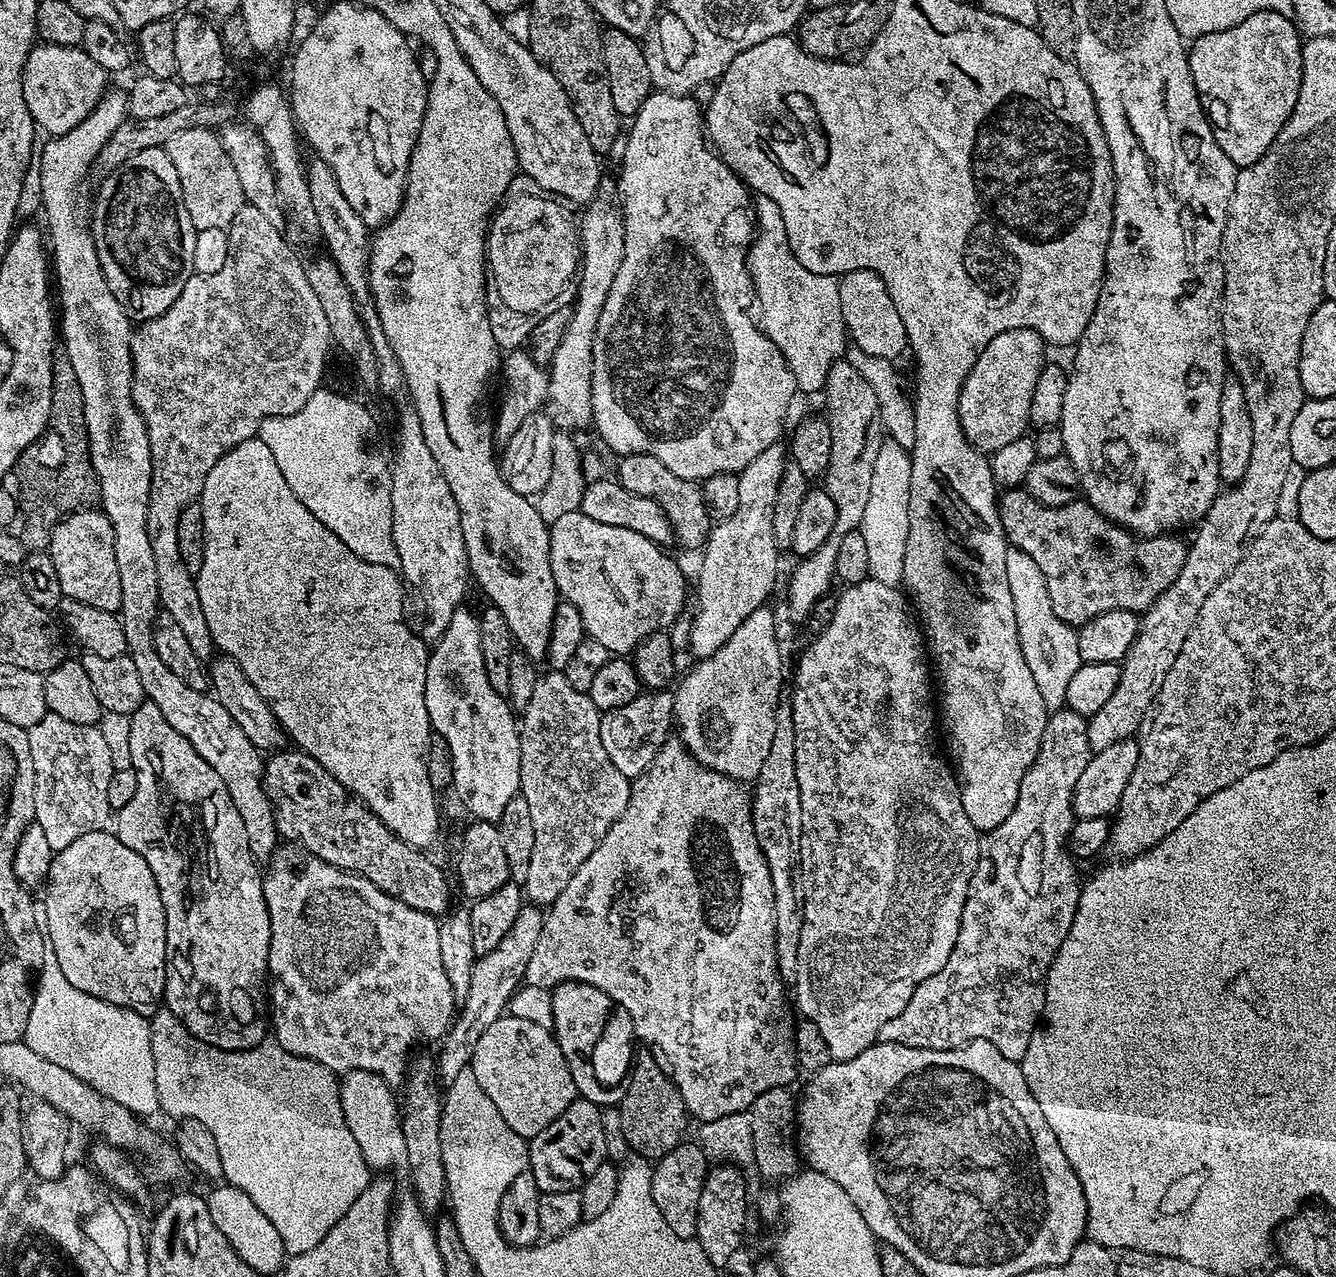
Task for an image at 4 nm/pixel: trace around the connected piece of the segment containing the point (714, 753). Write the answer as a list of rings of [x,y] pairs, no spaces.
[[[765,606],[754,610],[754,614],[750,614],[750,618],[746,618],[746,622],[742,622],[742,626],[738,626],[738,630],[734,630],[734,634],[730,634],[730,638],[722,645],[720,649],[710,658],[704,658],[699,661],[697,668],[692,668],[684,676],[684,681],[680,685],[677,683],[674,688],[674,728],[678,733],[678,739],[688,752],[703,768],[714,770],[718,774],[728,776],[731,780],[741,782],[755,782],[758,778],[758,770],[762,770],[762,761],[766,759],[766,754],[770,754],[770,745],[774,738],[774,726],[776,725],[776,711],[782,702],[780,696],[780,683],[784,680],[784,664],[780,661],[780,640],[776,637],[776,616],[770,610],[771,607]]]

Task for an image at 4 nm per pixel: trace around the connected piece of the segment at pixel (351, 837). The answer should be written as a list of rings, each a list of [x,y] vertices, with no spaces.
[[[289,750],[273,751],[264,762],[264,789],[268,791],[269,796],[271,796],[274,801],[277,833],[279,833],[283,839],[285,836],[286,839],[293,840],[296,844],[301,844],[301,846],[305,848],[305,853],[307,853],[308,856],[317,856],[319,860],[326,862],[330,866],[338,866],[342,870],[353,872],[362,878],[366,878],[370,882],[374,882],[374,886],[378,886],[378,890],[382,890],[391,896],[398,897],[402,902],[406,902],[406,906],[410,906],[414,910],[422,910],[422,914],[430,914],[437,918],[443,917],[454,904],[454,901],[452,901],[452,888],[448,885],[448,880],[444,877],[443,870],[436,864],[416,864],[408,873],[404,873],[404,860],[418,859],[419,856],[422,856],[421,849],[410,847],[406,841],[402,838],[398,838],[396,833],[391,832],[391,830],[389,830],[388,827],[380,821],[379,816],[374,815],[372,809],[364,805],[363,800],[360,800],[355,794],[346,791],[342,786],[342,782],[338,782],[338,778],[334,778],[324,767],[321,766],[320,763],[318,763],[314,758],[310,758],[310,754],[308,752],[302,752],[299,750],[292,750],[293,752],[288,751]]]

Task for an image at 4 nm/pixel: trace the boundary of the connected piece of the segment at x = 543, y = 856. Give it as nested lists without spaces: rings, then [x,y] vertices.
[[[548,670],[545,673],[545,676],[544,673],[537,675],[534,682],[534,694],[531,695],[530,703],[526,705],[526,710],[518,720],[520,730],[519,795],[524,797],[524,805],[530,810],[530,818],[534,821],[534,826],[530,829],[532,842],[530,870],[526,870],[526,882],[522,886],[522,891],[525,897],[536,906],[550,906],[556,901],[558,894],[562,894],[562,890],[566,890],[566,882],[570,882],[570,878],[574,878],[578,866],[582,866],[582,862],[586,862],[590,849],[596,848],[598,842],[602,842],[602,838],[606,838],[606,830],[610,830],[610,826],[614,826],[614,822],[619,820],[621,814],[626,810],[630,800],[630,790],[632,789],[629,777],[624,776],[622,770],[618,770],[618,766],[614,766],[614,762],[610,762],[610,758],[606,758],[606,749],[602,747],[602,734],[600,733],[602,714],[594,706],[594,702],[590,702],[586,692],[574,690],[574,686],[570,686],[570,682],[564,677],[563,672]]]

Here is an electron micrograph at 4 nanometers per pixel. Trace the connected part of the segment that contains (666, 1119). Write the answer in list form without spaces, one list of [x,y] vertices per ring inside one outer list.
[[[651,1051],[648,1052],[635,1053],[632,1072],[628,1076],[628,1089],[618,1105],[618,1131],[626,1138],[631,1151],[649,1162],[655,1162],[682,1143],[685,1139],[684,1127],[690,1124],[690,1117],[665,1065]]]

